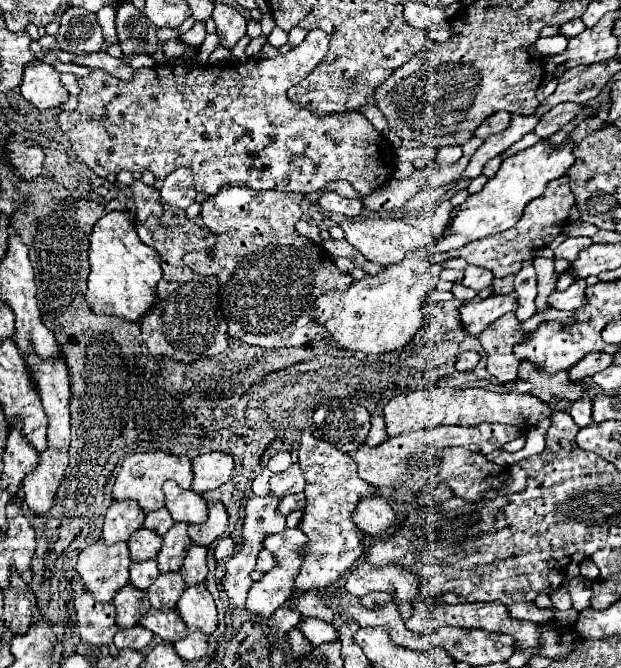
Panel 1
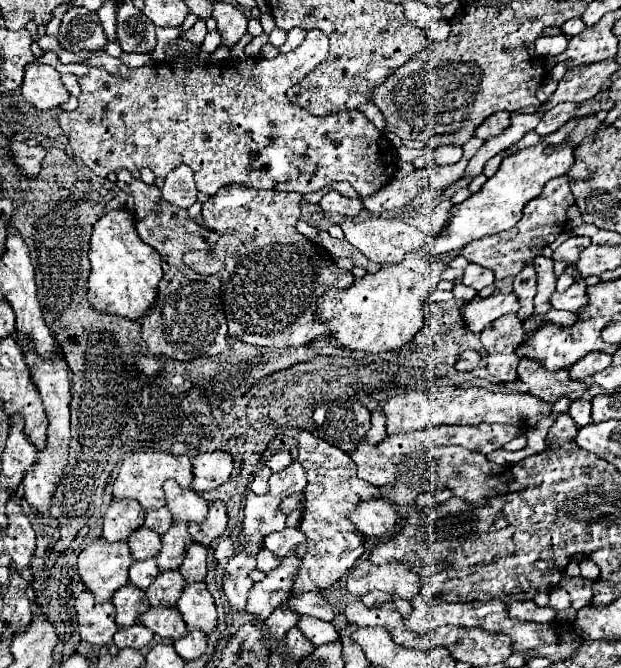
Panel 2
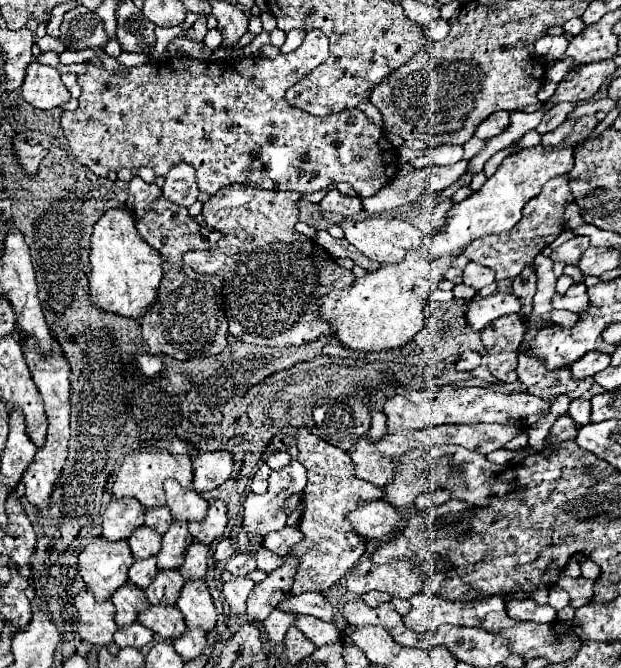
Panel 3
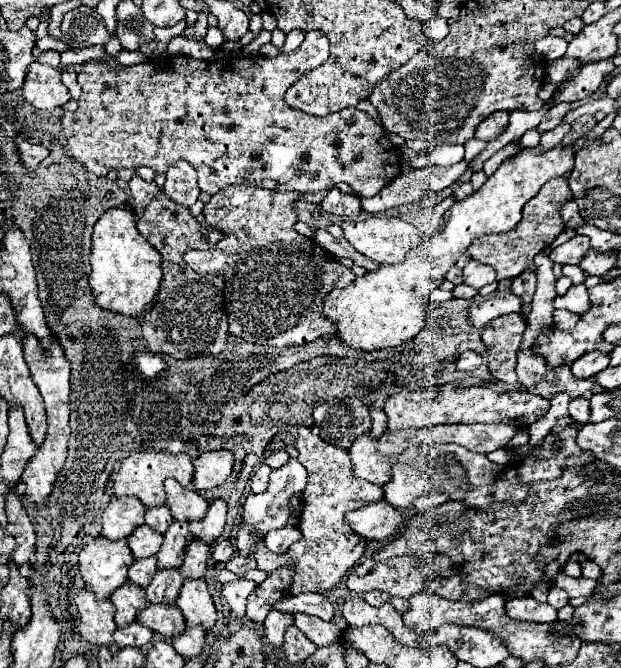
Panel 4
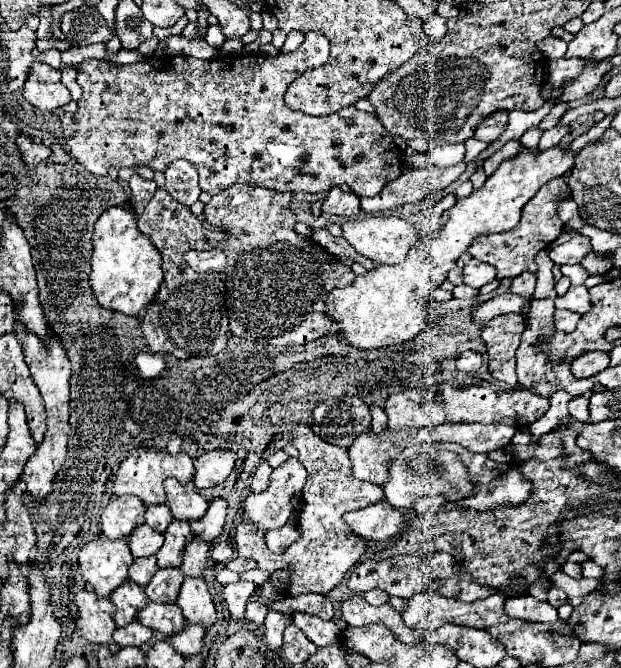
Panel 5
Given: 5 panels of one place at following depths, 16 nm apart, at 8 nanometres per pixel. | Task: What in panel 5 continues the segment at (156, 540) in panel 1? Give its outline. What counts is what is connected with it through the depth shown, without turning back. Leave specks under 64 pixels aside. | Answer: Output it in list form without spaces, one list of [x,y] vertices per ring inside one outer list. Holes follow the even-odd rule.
[[[142,524],[140,528],[134,528],[134,532],[128,536],[128,546],[132,550],[134,558],[146,558],[160,550],[162,546],[162,534],[148,528],[148,524]]]

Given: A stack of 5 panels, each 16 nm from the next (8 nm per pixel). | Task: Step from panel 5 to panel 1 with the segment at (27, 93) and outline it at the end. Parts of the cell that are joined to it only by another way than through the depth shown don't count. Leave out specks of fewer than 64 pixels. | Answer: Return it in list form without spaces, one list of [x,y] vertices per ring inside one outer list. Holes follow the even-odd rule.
[[[32,60],[24,68],[20,90],[22,96],[40,110],[56,108],[68,100],[68,92],[60,82],[60,74],[54,70],[54,66],[40,60]]]

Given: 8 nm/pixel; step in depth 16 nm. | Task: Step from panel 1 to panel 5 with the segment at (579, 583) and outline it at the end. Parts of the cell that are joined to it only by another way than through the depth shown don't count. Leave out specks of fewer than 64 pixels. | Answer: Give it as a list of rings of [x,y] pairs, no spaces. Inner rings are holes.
[[[558,570],[554,576],[552,576],[552,584],[554,586],[560,586],[566,594],[568,594],[568,602],[572,606],[578,606],[584,602],[584,598],[599,586],[599,581],[602,579],[595,578],[582,578],[581,580],[574,580],[570,576],[566,576],[562,570]]]

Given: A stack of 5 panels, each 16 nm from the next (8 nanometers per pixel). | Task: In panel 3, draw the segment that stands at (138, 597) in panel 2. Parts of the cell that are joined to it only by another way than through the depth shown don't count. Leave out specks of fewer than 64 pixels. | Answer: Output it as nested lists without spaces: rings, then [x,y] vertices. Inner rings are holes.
[[[132,582],[124,584],[122,588],[118,588],[112,596],[112,604],[116,606],[116,624],[122,628],[122,626],[128,626],[128,624],[134,624],[138,614],[144,612],[144,608],[150,606],[146,594],[142,588],[134,586]]]

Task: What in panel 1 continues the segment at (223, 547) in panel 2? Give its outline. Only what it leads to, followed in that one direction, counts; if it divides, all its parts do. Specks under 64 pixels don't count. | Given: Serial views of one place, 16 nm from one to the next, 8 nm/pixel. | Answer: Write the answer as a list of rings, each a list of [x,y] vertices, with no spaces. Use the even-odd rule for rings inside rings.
[[[220,538],[218,546],[216,546],[216,552],[214,552],[214,556],[216,556],[218,560],[230,558],[230,556],[234,554],[234,548],[236,548],[236,544],[234,544],[234,540],[232,540],[232,538]]]

